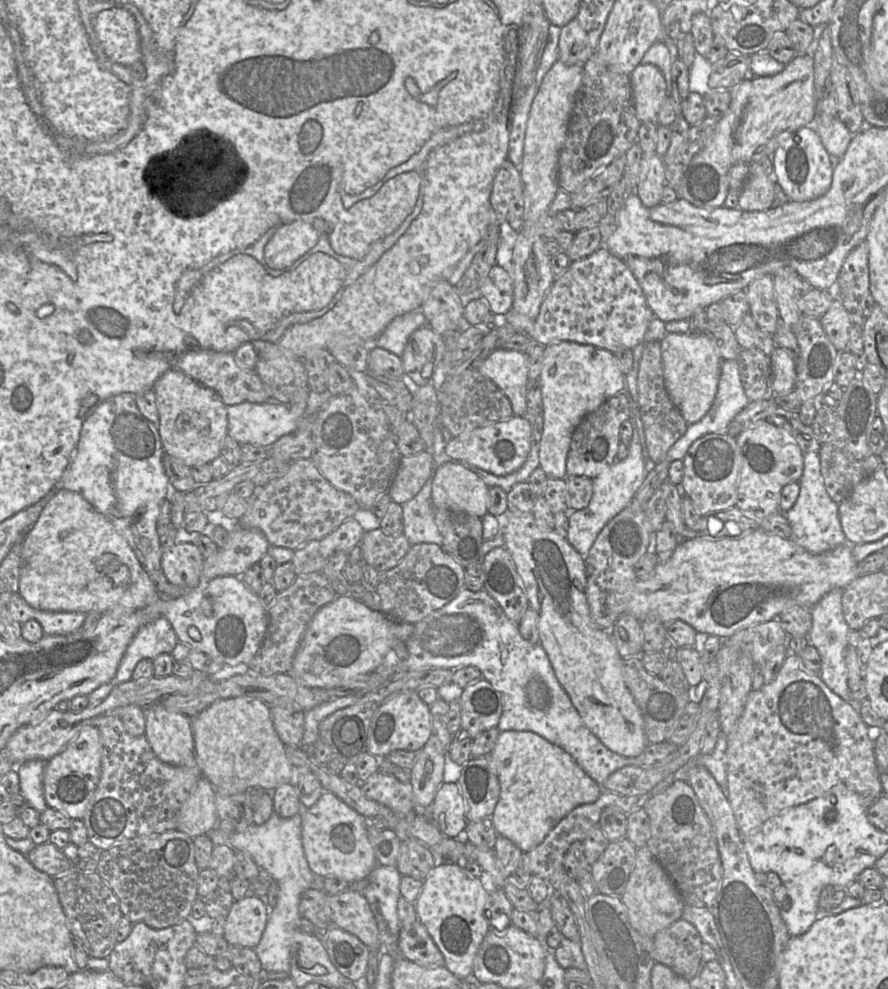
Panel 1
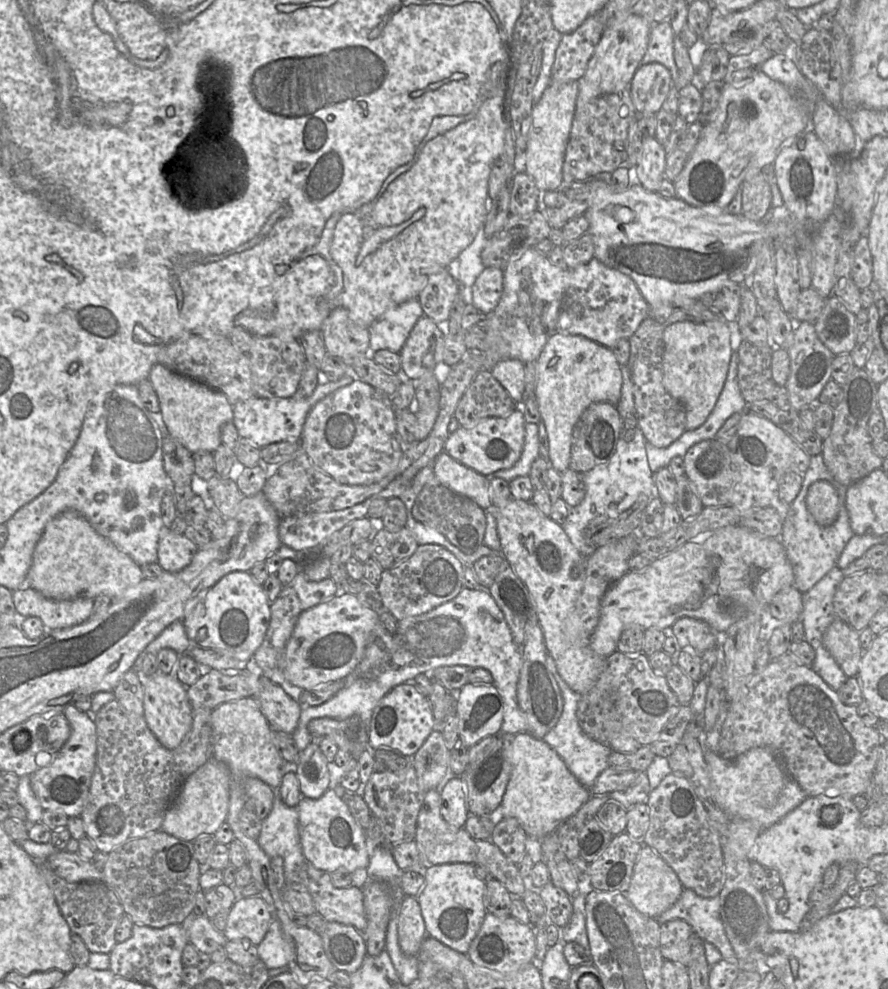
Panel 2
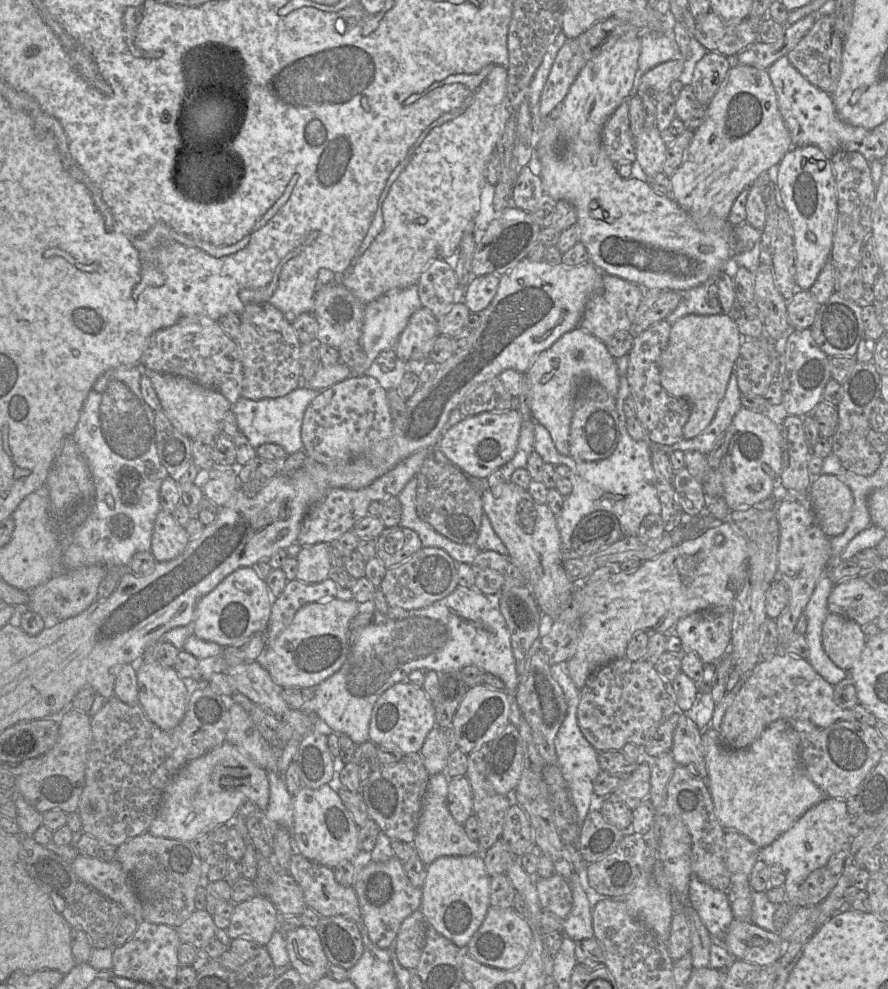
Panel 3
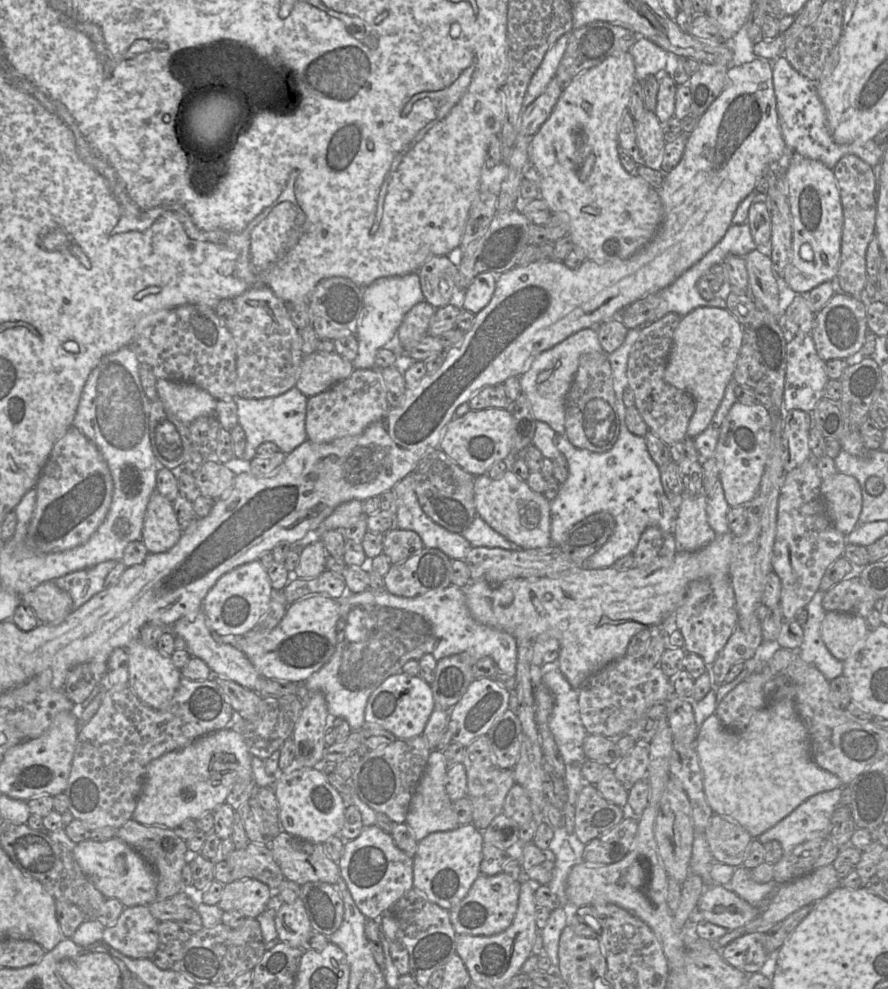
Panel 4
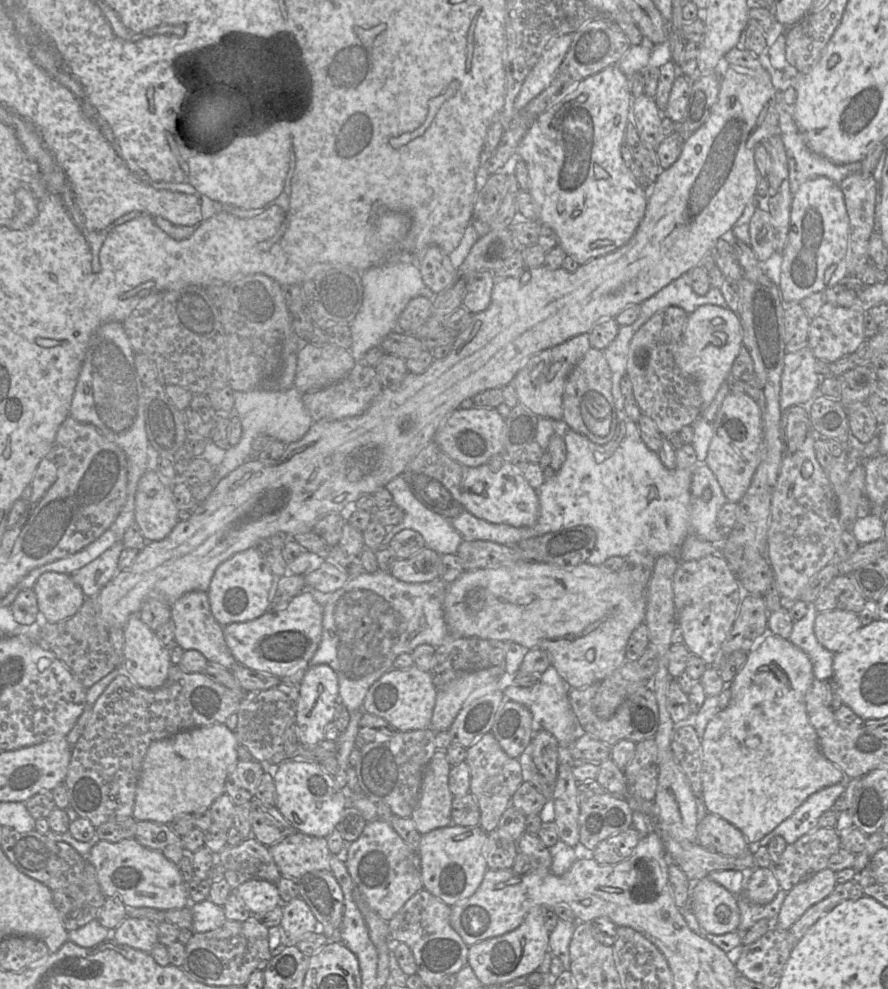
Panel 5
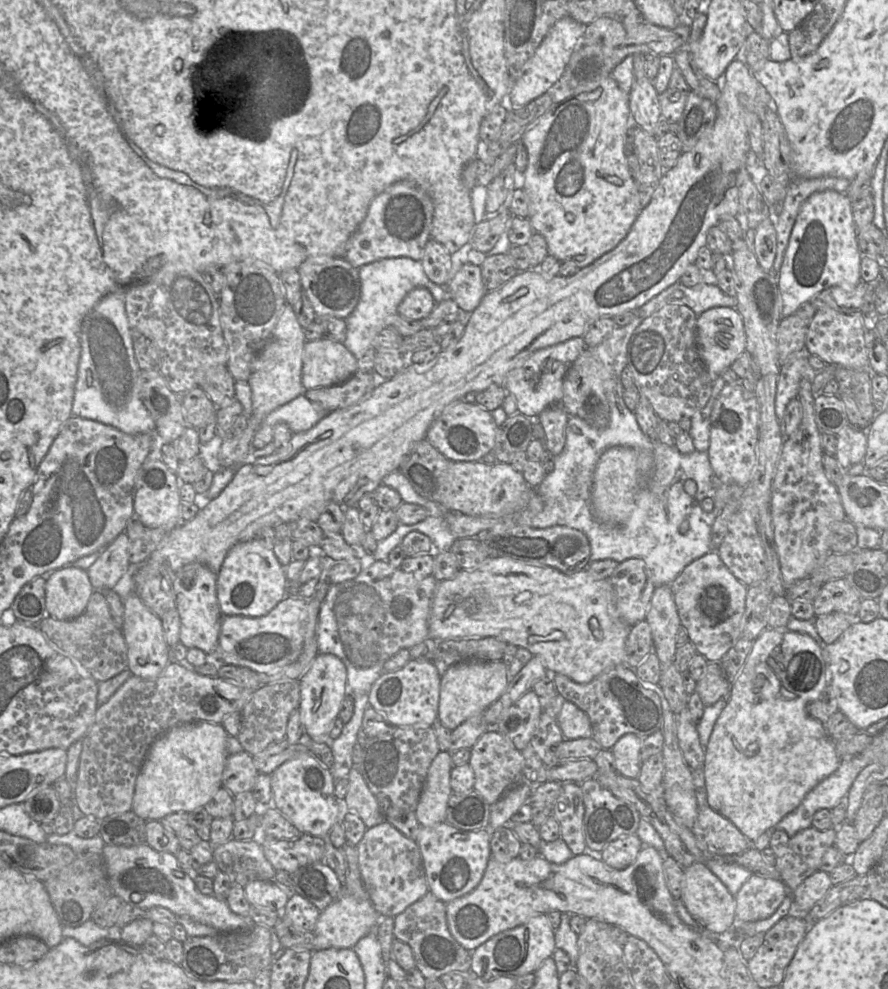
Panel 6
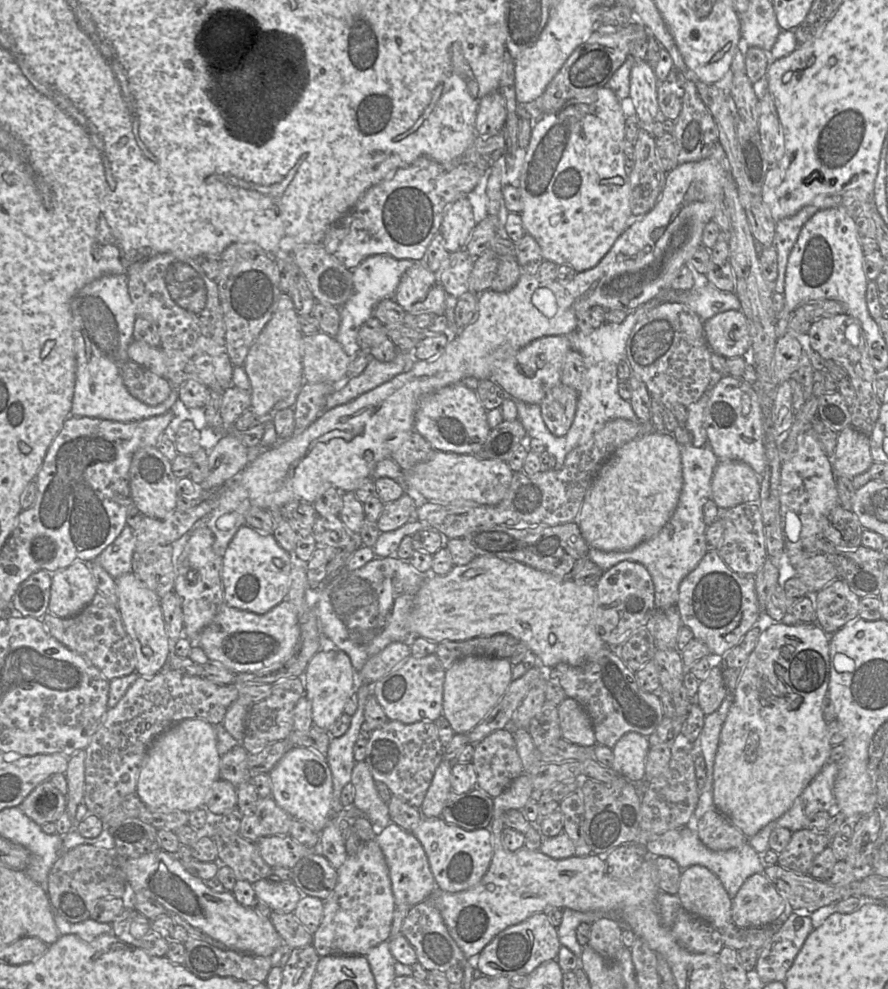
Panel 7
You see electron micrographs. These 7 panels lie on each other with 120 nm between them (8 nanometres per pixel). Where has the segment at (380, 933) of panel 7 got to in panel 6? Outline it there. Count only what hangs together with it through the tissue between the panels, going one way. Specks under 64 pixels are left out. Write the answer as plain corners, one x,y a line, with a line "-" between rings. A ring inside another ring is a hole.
343,890
338,899
321,911
314,933
314,950
352,948
364,936
374,932
379,923
379,913
367,892
367,899
352,897

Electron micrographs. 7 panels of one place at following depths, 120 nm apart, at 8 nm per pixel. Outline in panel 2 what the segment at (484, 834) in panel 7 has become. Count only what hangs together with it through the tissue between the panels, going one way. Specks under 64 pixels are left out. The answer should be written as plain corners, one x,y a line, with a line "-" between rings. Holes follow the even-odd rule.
473,864
428,865
424,886
417,895
427,936
459,953
467,954
487,913
485,885
486,882
476,876

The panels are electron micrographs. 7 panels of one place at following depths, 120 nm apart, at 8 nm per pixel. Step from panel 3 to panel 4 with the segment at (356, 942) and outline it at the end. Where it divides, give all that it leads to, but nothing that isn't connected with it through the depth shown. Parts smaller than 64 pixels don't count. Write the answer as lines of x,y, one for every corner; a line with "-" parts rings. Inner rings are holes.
307,882
300,886
300,899
312,930
329,939
339,929
344,917
344,904
336,884

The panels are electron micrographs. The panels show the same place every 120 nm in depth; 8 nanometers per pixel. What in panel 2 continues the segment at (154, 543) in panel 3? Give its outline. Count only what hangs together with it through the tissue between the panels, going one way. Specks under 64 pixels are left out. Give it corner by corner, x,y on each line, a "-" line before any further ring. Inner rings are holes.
163,526
158,542
158,560
164,571
178,572
187,567
198,546
186,534
177,534

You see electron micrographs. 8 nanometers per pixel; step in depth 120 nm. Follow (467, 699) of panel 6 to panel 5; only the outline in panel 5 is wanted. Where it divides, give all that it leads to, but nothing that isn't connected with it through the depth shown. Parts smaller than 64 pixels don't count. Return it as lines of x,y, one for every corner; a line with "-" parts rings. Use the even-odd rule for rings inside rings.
488,667
462,674
446,690
437,691
429,728
434,732
447,731
469,695
475,689
490,683
503,683
500,668

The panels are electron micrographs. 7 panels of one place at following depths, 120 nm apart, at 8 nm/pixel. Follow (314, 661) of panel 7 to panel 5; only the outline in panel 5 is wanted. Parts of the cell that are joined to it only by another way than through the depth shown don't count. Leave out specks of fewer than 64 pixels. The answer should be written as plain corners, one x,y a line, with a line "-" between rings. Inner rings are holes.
327,664
308,667
299,685
299,698
295,724
298,742
304,745
315,745
325,739
325,727
333,720
334,711
339,701
338,677

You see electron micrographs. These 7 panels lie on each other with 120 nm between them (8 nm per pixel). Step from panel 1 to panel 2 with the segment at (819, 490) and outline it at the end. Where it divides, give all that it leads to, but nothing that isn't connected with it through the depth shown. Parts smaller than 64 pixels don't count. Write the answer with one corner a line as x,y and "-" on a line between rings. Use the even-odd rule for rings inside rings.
822,455
810,456
810,466
803,475
803,483
796,499
790,504
787,515
783,521
780,542
783,544
788,560
794,571
794,586
801,592
807,593
814,587
833,567
854,536
849,522
849,514
845,506
847,487
837,482
824,464
-
817,481
828,481
837,491
839,498
839,514
837,520
830,526
820,526
807,509
806,497
812,484

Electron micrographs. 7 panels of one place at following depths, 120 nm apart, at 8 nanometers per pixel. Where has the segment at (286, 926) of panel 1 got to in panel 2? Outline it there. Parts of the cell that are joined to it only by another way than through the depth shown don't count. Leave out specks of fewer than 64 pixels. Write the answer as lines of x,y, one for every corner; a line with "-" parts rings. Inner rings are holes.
278,788
274,789
272,809
262,820
257,843
269,858
283,858
285,883
298,882
296,868
305,861
298,832
298,811
282,801
-
272,919
263,941
257,946
260,960
268,969
287,967
287,944
279,922

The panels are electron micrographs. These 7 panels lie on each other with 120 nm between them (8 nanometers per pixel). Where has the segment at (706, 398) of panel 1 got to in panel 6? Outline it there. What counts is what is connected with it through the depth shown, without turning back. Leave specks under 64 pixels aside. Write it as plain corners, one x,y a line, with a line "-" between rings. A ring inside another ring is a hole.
715,307
706,310
697,318
696,343
699,354
714,381
722,372
746,351
744,322
736,308

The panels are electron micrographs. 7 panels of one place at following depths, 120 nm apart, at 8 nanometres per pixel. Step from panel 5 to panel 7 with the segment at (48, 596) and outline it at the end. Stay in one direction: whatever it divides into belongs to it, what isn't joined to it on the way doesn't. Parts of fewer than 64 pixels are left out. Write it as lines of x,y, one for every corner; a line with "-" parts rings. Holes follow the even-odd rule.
75,561
67,568
52,573
48,612
60,618
72,617
90,604
96,593
97,588
91,573
91,565

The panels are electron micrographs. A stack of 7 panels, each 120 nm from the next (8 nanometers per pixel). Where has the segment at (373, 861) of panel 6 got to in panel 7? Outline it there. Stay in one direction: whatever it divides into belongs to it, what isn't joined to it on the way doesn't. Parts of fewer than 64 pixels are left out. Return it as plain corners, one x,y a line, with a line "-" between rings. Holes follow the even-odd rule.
390,822
382,830
377,830
374,840
383,852
396,905
415,906
434,893
436,882
430,870
426,853
419,840
411,832

